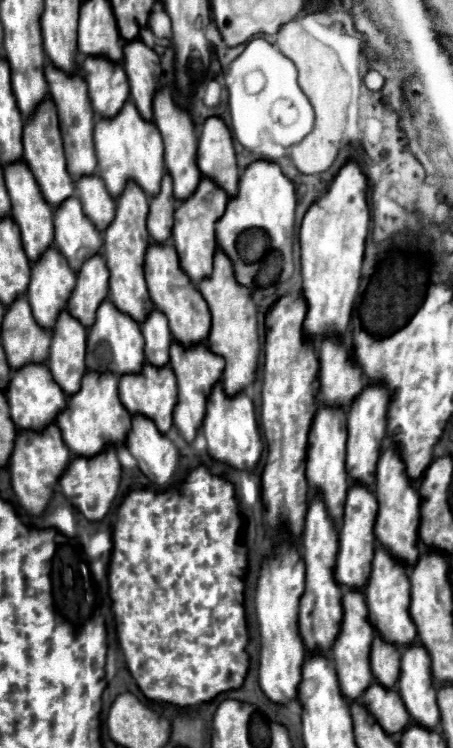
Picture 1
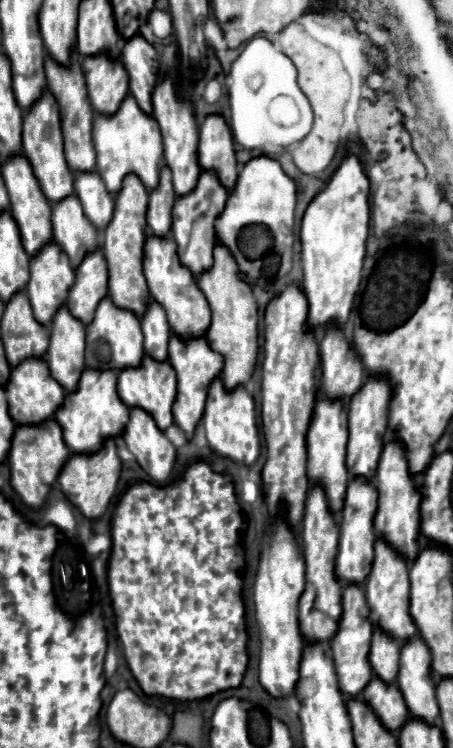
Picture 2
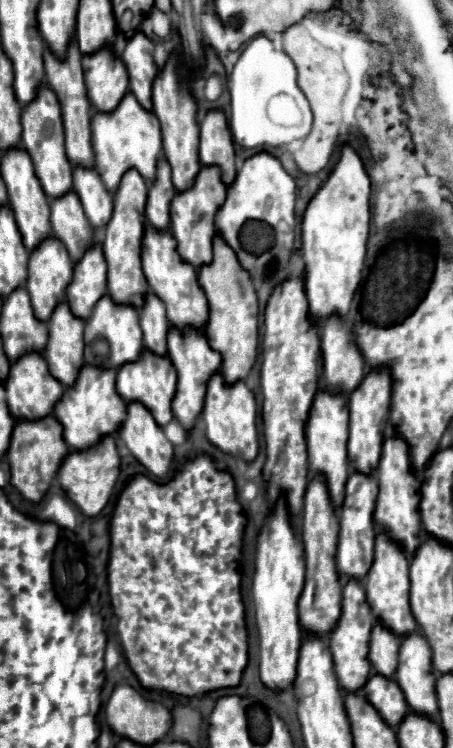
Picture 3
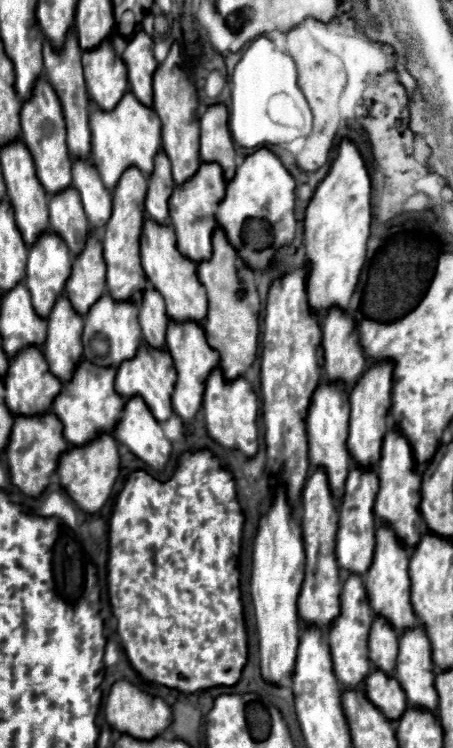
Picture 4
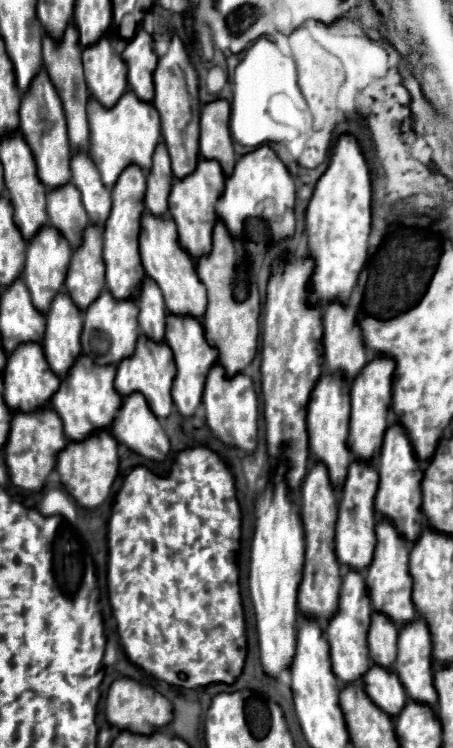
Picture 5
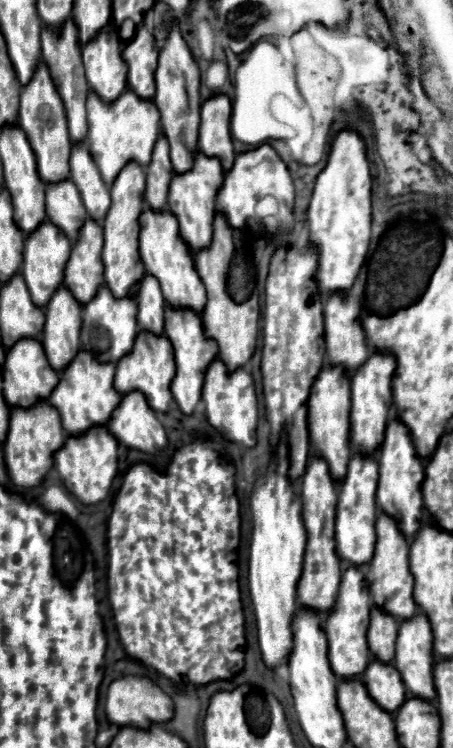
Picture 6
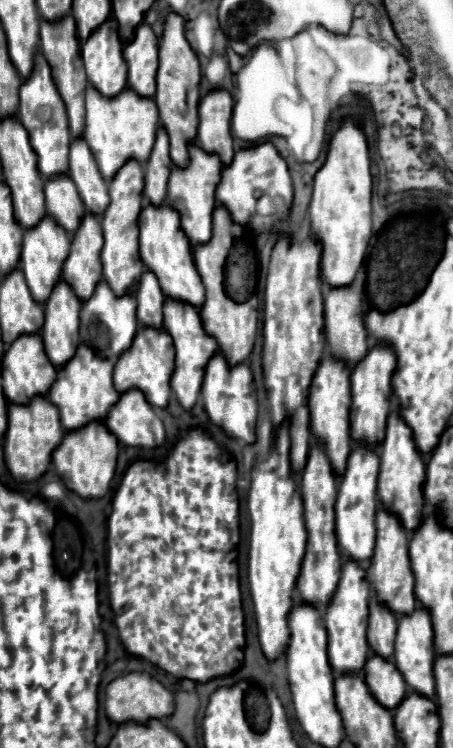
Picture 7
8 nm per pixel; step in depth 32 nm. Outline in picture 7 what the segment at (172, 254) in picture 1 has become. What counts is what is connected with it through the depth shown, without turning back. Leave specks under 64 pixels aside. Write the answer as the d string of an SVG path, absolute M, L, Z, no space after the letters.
M148 204L140 212L138 230L140 230L140 258L144 260L144 266L156 274L162 292L200 308L204 302L204 284L194 266L190 240L180 228L180 214L166 204L162 204L160 208L152 208L152 204Z

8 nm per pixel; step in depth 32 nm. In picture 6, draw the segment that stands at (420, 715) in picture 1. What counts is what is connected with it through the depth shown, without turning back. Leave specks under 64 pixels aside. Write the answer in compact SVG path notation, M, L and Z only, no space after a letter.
M416 612L412 620L402 620L398 626L398 638L396 638L396 660L394 668L400 672L402 682L406 684L408 694L418 696L422 700L434 702L436 690L434 690L434 656L432 656L432 628L428 620L424 620L422 612Z

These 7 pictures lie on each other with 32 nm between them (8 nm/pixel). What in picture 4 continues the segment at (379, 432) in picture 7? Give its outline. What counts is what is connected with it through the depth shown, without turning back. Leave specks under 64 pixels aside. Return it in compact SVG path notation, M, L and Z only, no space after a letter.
M370 364L364 376L356 382L350 392L350 434L348 452L360 466L374 466L380 458L382 440L386 434L386 416L390 410L390 390L392 390L392 364Z

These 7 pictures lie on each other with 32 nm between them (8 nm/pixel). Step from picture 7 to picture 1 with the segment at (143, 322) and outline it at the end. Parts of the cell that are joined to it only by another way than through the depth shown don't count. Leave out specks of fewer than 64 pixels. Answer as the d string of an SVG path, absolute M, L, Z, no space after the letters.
M154 306L152 312L148 314L148 320L144 320L142 324L142 336L144 336L144 352L146 358L156 364L156 366L164 366L170 360L170 328L168 328L168 320L164 320L164 314Z

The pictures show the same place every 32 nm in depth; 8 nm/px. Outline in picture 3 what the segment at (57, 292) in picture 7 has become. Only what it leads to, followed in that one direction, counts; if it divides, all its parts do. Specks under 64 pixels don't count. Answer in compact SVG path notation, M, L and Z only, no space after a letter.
M62 300L48 320L48 348L44 348L50 374L64 386L72 386L84 364L84 320L76 318Z

